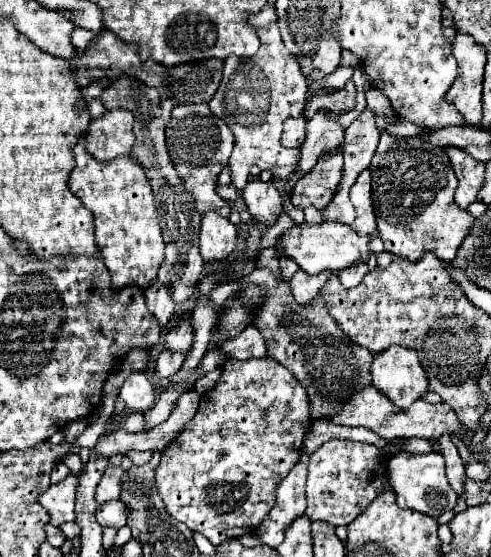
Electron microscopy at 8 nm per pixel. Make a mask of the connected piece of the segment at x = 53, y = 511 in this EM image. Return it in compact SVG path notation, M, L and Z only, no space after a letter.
M67 476L65 480L51 484L45 494L39 496L39 504L49 512L51 524L61 526L75 520L75 490L79 486L77 476Z

